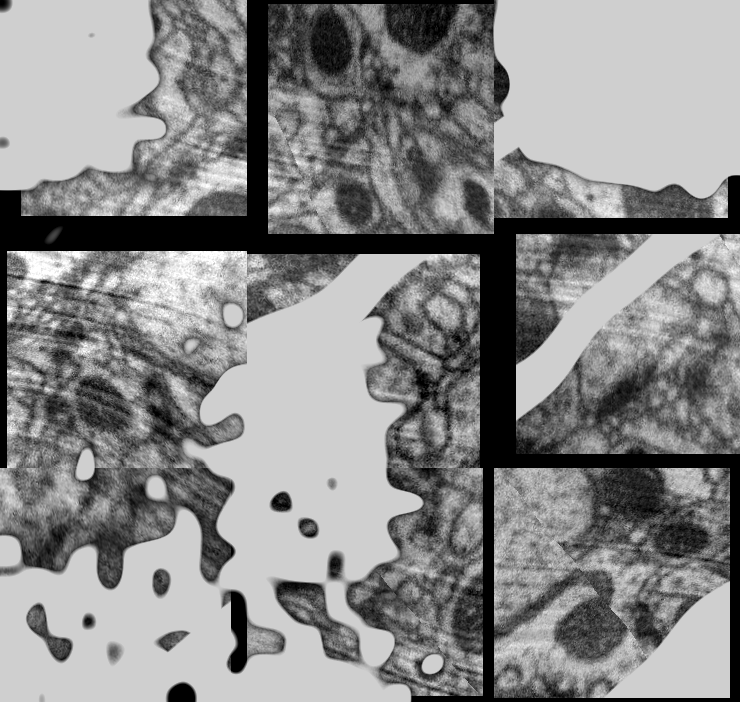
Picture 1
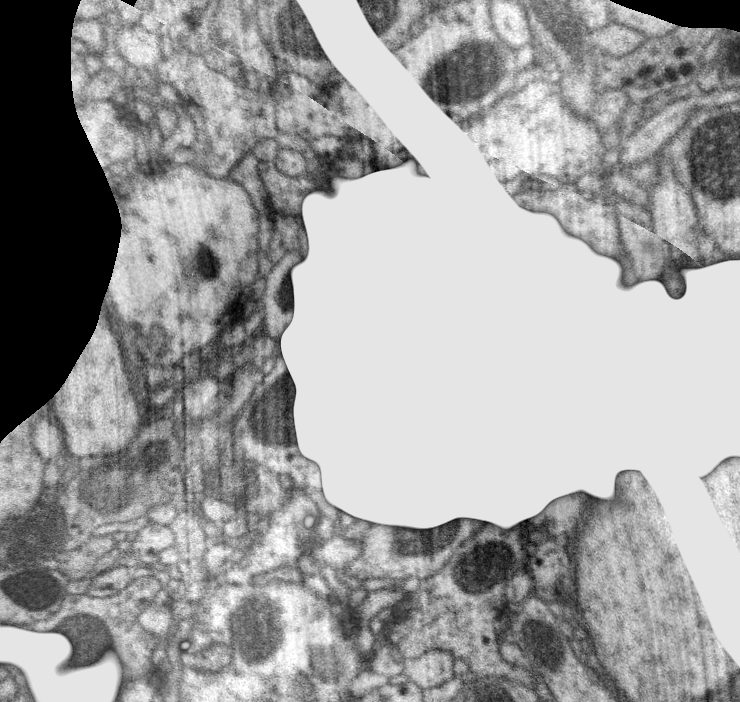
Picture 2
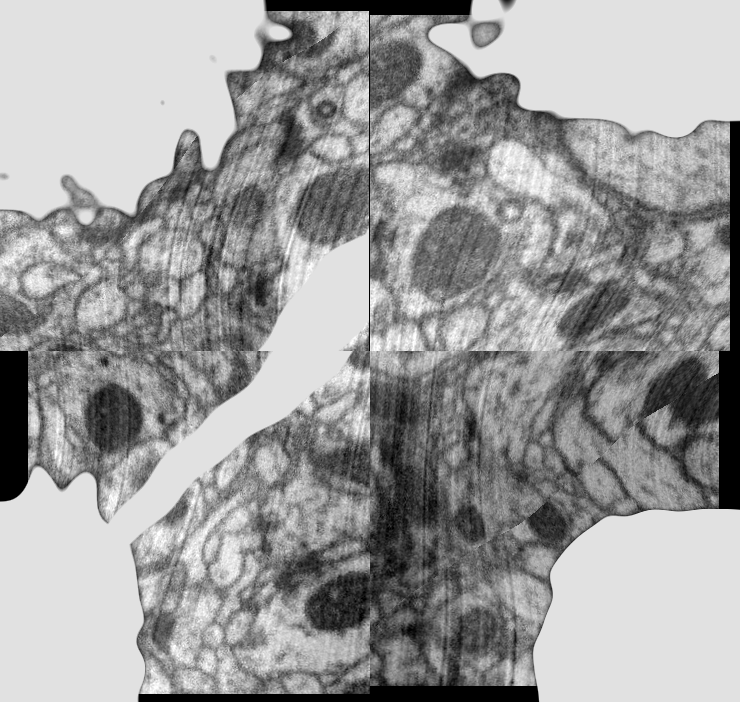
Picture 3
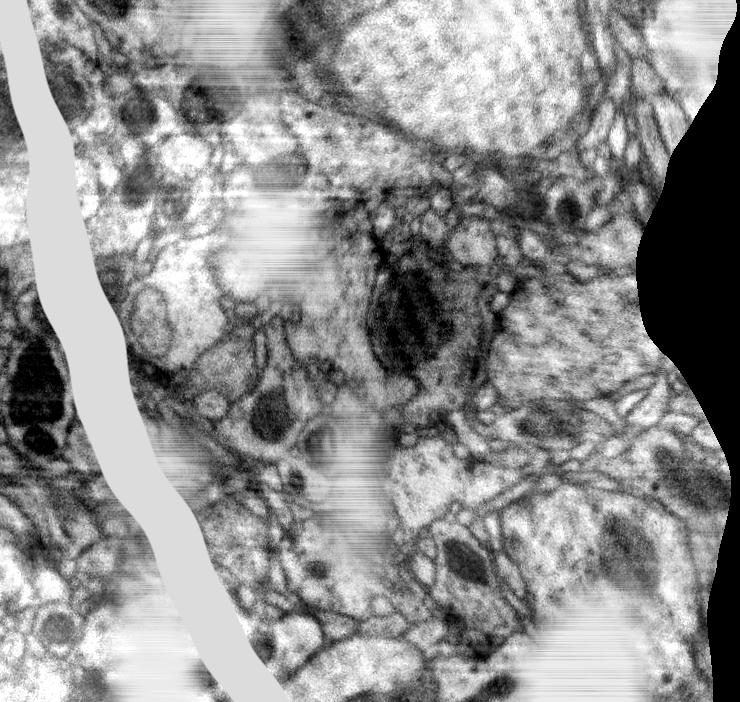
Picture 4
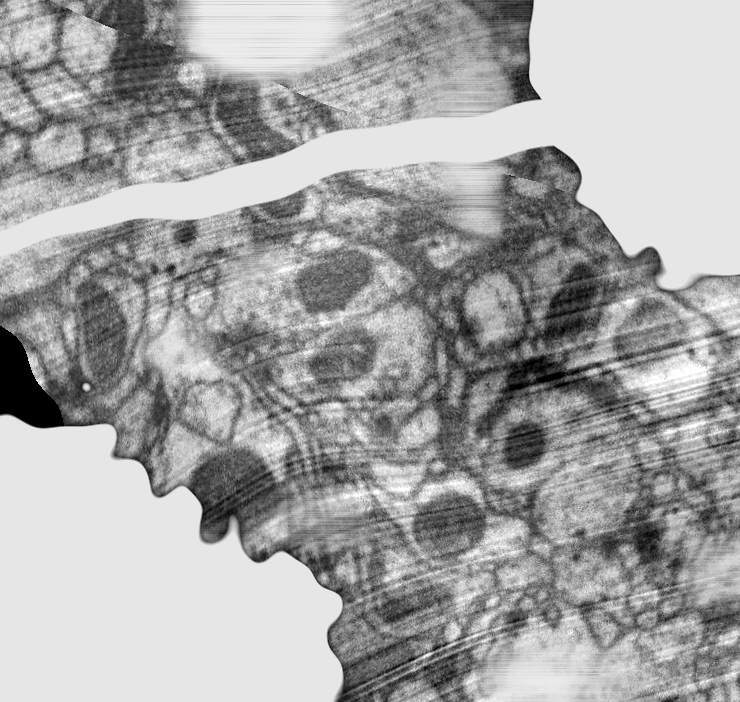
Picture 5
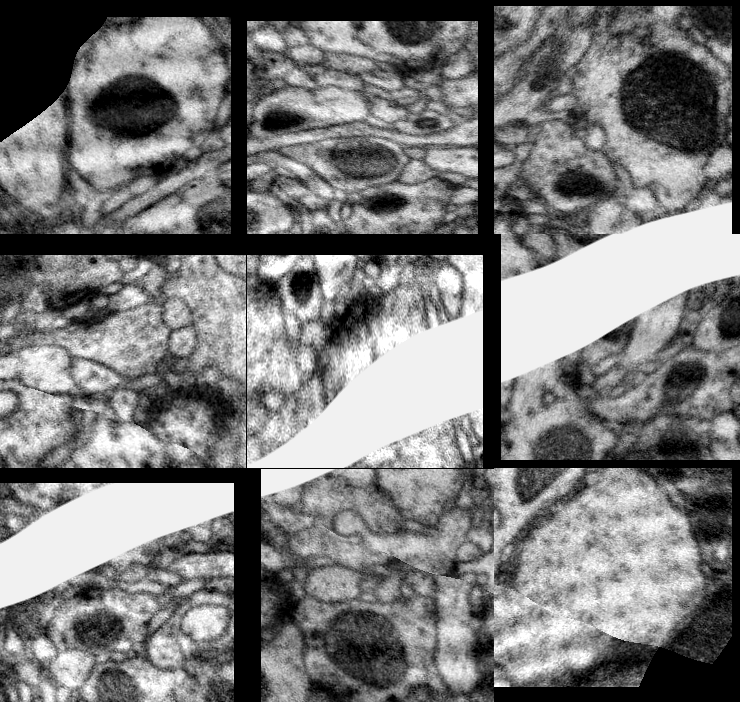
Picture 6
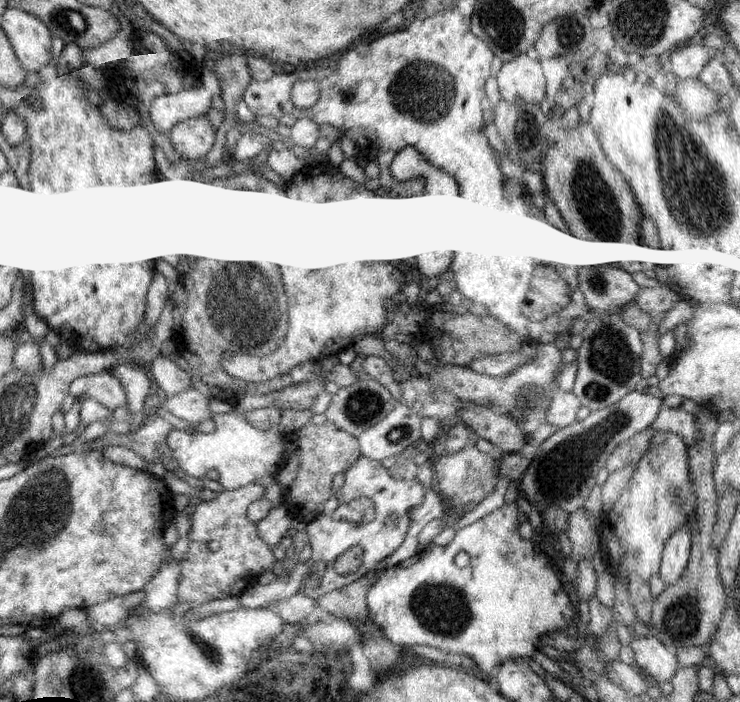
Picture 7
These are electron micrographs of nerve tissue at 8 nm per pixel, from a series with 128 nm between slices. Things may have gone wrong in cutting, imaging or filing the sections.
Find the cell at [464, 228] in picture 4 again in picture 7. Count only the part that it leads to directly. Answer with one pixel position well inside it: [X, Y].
[190, 141]

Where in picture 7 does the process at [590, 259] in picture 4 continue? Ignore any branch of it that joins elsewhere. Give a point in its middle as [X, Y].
[29, 39]

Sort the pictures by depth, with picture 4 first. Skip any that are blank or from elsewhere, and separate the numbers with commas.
4, 7, 1, 6, 3, 2, 5

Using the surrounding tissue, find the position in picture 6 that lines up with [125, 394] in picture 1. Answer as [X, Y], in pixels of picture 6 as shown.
[395, 641]

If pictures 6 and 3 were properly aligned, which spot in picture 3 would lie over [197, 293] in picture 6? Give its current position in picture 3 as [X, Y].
[237, 227]

